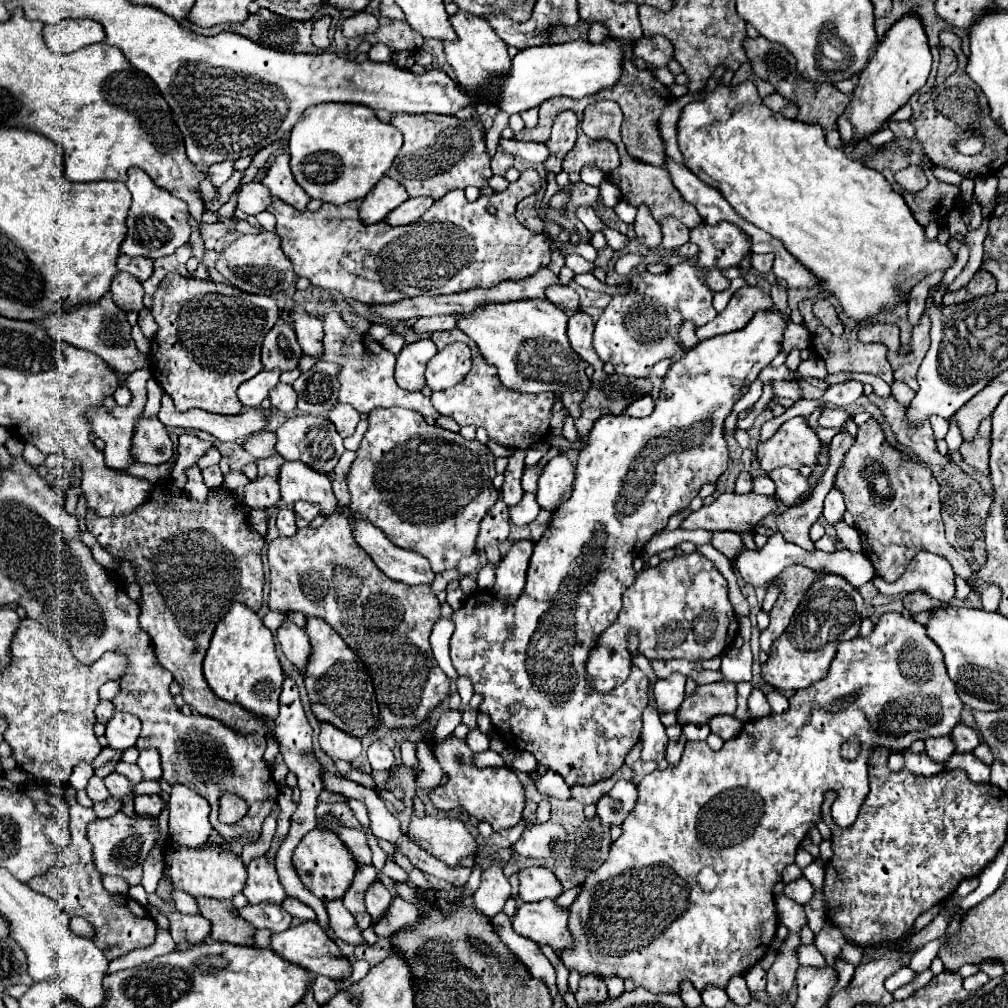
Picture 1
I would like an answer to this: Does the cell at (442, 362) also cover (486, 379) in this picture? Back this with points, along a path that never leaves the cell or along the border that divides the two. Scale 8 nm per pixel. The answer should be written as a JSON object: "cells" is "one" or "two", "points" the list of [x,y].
{"cells":"two","points":[[452,387],[456,386],[456,384],[459,384],[462,380],[464,380],[464,378],[468,375],[468,372],[472,369],[471,353]]}

